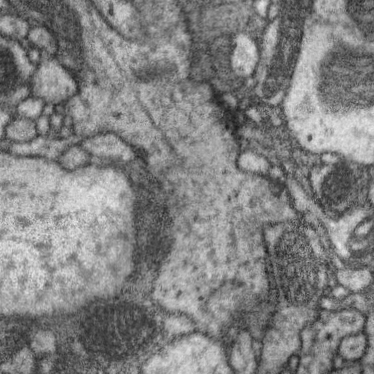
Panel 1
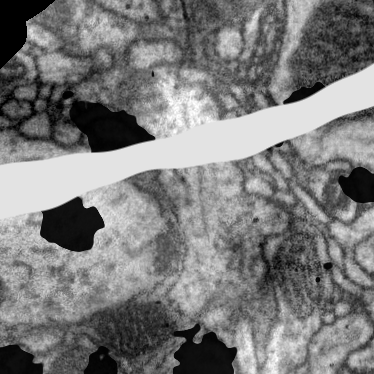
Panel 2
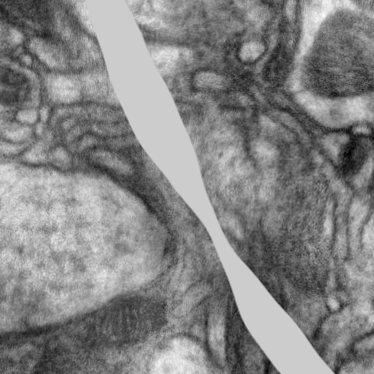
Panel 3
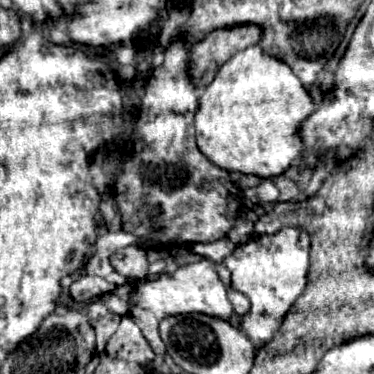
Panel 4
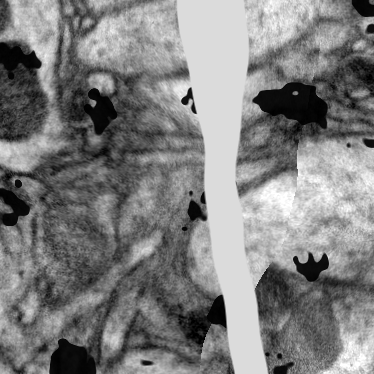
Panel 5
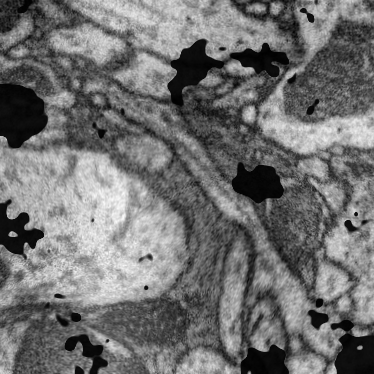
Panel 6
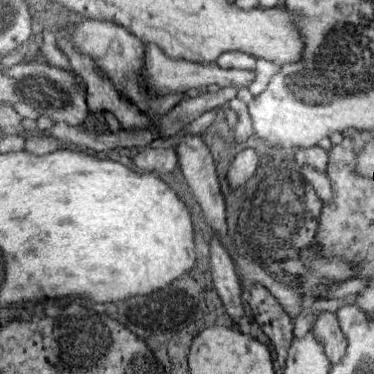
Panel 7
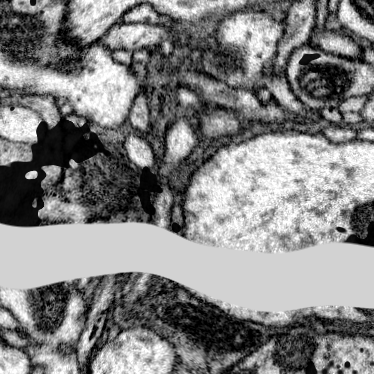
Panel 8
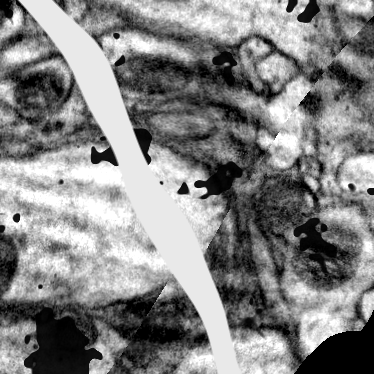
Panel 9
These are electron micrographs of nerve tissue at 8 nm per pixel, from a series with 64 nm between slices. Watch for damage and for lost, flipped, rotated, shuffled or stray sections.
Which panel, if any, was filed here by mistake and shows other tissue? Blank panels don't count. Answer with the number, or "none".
4

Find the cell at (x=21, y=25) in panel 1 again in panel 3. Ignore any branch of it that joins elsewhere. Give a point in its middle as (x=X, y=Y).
(x=2, y=36)

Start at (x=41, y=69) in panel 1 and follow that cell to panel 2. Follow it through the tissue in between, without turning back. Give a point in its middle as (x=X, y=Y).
(x=56, y=68)

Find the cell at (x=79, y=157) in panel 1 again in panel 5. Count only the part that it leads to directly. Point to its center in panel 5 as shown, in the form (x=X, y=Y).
(x=331, y=127)

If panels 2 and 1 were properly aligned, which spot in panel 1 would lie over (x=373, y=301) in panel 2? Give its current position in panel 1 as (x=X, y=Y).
(x=364, y=287)

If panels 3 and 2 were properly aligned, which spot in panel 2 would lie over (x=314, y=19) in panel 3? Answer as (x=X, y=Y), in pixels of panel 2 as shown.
(x=299, y=5)

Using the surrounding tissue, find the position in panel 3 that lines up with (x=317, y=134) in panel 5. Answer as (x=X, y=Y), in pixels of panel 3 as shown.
(x=68, y=164)

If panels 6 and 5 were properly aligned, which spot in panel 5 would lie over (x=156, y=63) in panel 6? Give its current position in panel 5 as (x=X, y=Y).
(x=183, y=87)

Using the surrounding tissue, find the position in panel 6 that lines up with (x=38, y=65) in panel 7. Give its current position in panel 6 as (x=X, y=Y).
(x=36, y=62)

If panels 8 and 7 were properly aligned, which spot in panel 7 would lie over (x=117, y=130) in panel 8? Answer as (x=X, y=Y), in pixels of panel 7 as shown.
(x=264, y=151)

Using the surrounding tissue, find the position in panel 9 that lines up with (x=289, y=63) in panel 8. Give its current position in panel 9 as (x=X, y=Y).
(x=68, y=78)

